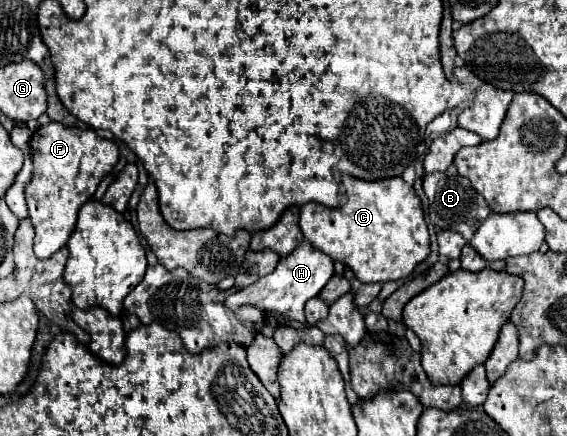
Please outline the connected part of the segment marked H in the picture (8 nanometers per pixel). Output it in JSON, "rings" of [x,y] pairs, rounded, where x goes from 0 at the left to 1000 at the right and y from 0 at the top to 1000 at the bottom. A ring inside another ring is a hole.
{"rings":[[[536,548],[511,585],[504,585],[490,599],[490,612],[476,631],[455,640],[441,658],[430,658],[427,667],[416,667],[413,677],[402,677],[395,700],[402,709],[420,709],[427,700],[444,700],[459,713],[487,713],[487,718],[501,722],[504,732],[540,741],[540,727],[536,727],[540,690],[557,681],[568,667],[568,658],[575,654],[575,644],[582,644],[586,631],[589,631],[586,594],[578,585],[571,585],[564,571],[550,567],[547,553]]]}

